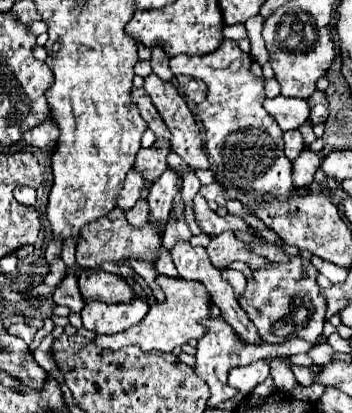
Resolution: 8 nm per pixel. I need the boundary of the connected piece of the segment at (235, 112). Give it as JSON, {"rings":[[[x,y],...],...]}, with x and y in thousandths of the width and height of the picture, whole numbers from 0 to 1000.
{"rings":[[[636,94],[636,104],[591,133],[500,133],[483,143],[483,167],[494,184],[528,182],[580,196],[591,206],[585,245],[563,254],[568,293],[580,298],[585,317],[585,366],[608,395],[614,429],[653,458],[676,462],[722,462],[733,472],[756,472],[773,482],[813,482],[835,467],[830,443],[830,395],[807,375],[807,317],[784,303],[778,283],[750,264],[750,191],[727,186],[710,172],[716,138],[705,128],[688,128],[676,104],[659,94]]]}

